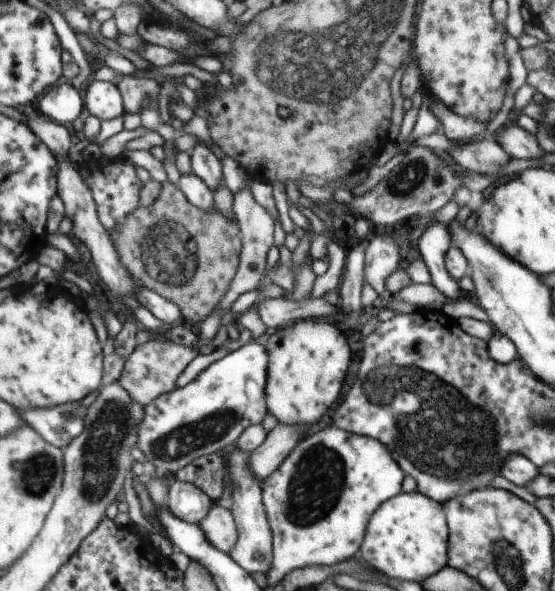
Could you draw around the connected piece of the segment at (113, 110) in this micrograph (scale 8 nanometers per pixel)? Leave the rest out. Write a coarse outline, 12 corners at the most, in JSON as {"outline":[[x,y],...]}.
{"outline":[[91,82],[84,102],[101,120],[126,114],[124,94],[113,82]]}

